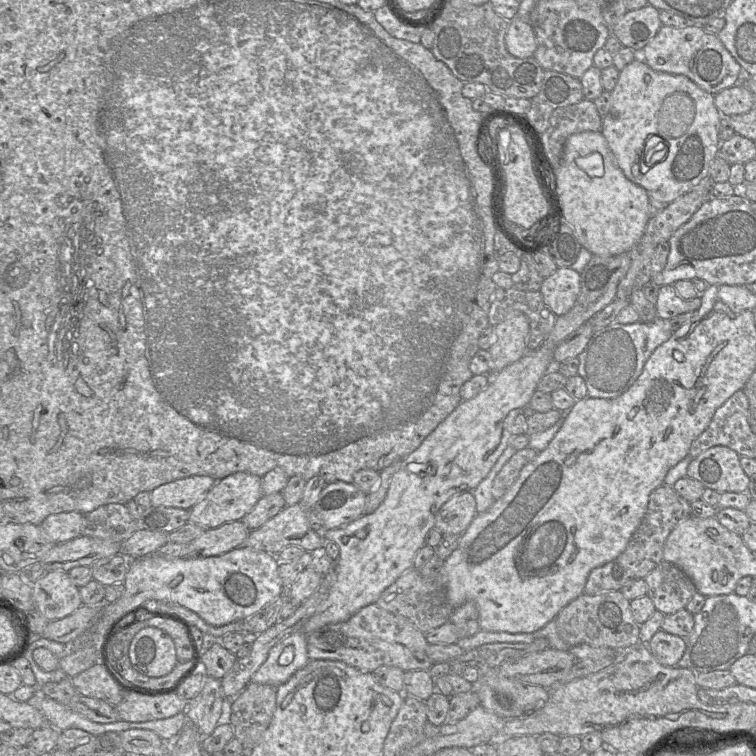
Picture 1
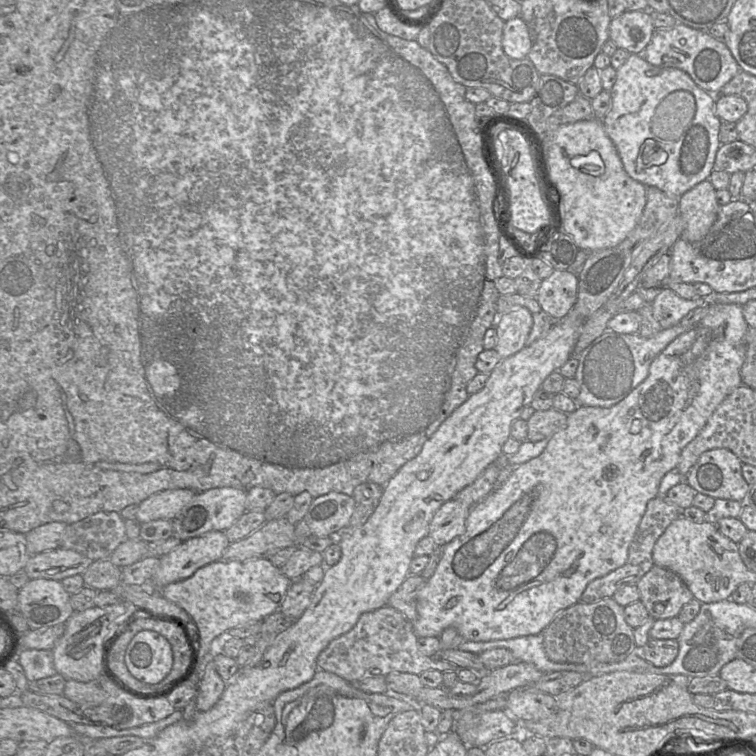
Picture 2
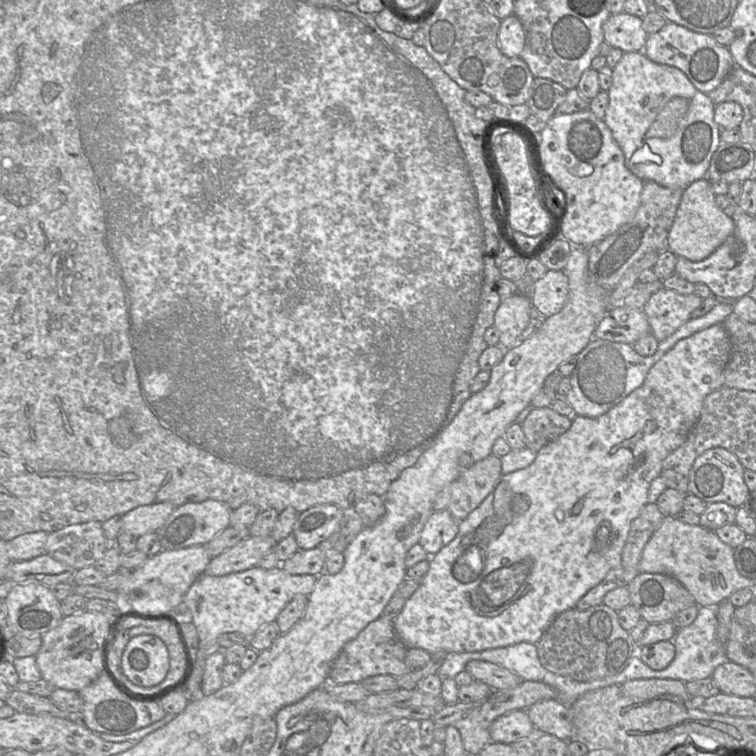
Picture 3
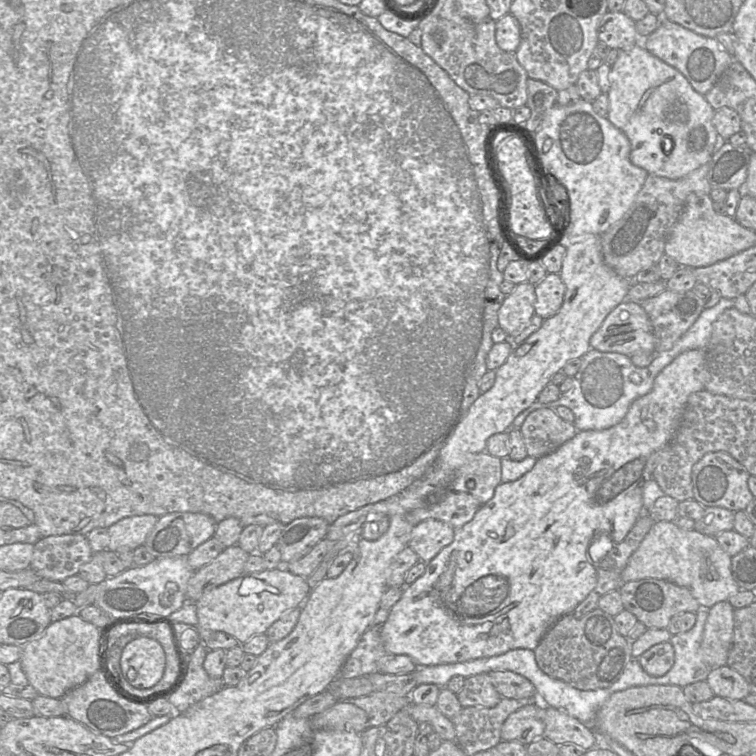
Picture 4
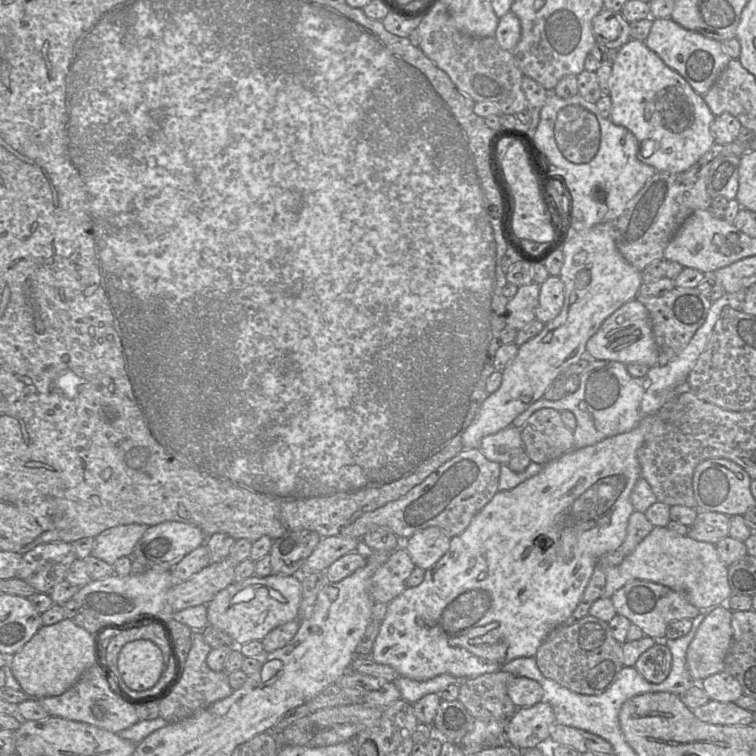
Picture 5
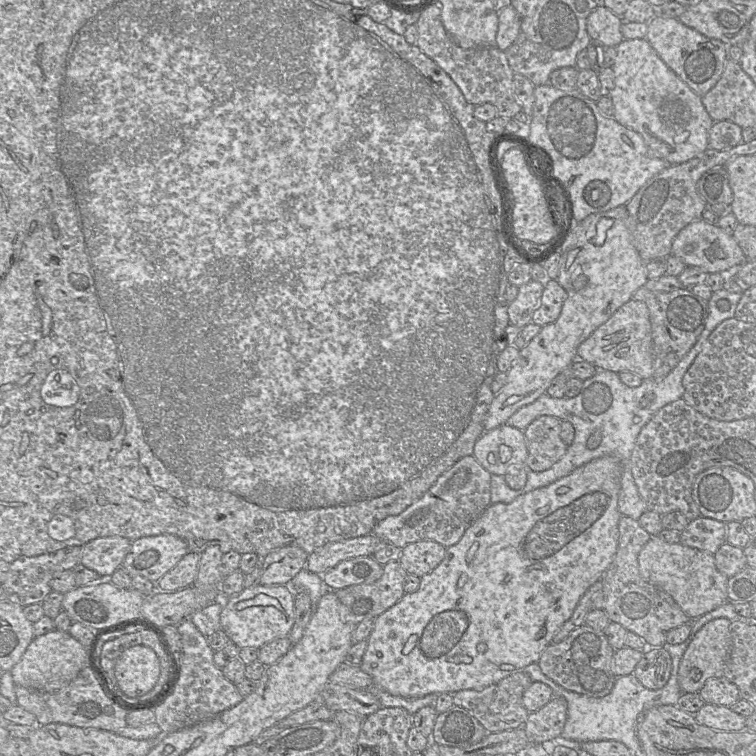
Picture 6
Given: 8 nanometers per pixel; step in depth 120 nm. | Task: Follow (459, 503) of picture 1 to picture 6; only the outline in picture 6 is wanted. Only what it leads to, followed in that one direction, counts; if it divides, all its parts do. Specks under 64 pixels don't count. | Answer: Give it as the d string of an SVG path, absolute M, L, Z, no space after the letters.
M422 540L402 548L399 561L408 574L419 577L435 569L444 559L447 548L433 540Z

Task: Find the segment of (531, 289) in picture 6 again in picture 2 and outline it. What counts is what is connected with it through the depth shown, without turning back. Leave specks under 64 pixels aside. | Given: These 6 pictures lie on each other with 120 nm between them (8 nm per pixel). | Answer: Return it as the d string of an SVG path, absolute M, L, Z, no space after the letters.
M524 307L512 309L498 316L494 326L497 334L494 349L502 359L514 355L526 346L532 324L532 315Z

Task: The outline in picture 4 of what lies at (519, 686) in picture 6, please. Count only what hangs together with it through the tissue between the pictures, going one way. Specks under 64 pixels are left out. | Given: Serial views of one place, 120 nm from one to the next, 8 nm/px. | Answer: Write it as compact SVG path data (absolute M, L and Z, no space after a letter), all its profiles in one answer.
M488 673L467 677L457 697L462 707L492 708L502 699Z

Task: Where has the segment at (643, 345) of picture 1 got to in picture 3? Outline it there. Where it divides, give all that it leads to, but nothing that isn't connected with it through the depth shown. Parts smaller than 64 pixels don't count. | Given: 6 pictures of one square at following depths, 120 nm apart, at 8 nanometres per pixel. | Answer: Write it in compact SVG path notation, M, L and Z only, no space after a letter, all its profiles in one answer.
M734 301L718 302L707 314L687 321L672 335L660 341L657 351L651 356L639 355L633 349L633 346L627 343L592 338L588 345L577 355L577 364L569 376L571 388L565 396L565 400L573 408L574 416L596 418L607 413L631 392L642 386L652 366L678 341L712 325L722 324L733 313L733 304L731 302L734 303Z

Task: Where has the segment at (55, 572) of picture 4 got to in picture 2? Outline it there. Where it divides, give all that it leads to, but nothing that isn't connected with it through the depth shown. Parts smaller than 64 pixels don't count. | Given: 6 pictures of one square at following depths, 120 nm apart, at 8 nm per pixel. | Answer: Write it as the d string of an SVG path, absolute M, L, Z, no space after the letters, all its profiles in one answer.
M97 512L68 524L60 547L96 561L109 558L125 540L125 520L119 512Z

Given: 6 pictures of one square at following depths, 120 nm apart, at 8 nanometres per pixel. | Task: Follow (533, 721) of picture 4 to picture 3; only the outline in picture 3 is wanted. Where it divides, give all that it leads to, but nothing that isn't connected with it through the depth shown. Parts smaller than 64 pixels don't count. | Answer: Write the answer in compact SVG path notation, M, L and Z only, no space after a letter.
M526 709L508 712L495 719L490 726L492 741L506 744L533 738L535 731Z

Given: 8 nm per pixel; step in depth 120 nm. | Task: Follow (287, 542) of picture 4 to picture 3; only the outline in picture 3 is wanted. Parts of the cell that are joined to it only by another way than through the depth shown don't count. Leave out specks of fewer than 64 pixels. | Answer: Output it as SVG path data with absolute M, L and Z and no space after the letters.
M332 504L316 505L302 512L292 530L298 548L317 547L339 530L343 515L344 511Z

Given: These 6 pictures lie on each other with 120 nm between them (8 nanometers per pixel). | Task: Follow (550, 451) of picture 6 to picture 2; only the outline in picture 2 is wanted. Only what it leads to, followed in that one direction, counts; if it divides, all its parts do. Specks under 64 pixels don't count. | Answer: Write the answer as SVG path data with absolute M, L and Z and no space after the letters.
M551 407L548 410L535 411L527 420L527 440L537 442L550 439L555 433L565 428L567 414Z

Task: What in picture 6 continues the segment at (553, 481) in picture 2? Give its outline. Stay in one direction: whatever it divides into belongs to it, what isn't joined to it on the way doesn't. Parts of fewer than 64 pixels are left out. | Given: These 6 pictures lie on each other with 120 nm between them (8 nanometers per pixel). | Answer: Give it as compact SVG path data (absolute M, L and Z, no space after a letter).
M613 456L594 459L555 482L524 493L510 503L491 503L483 513L465 530L461 539L446 550L443 561L431 572L421 577L418 590L405 593L388 610L377 616L374 628L368 637L367 649L360 668L369 674L376 687L391 695L403 698L421 698L428 694L455 693L460 690L483 690L526 666L539 661L543 650L552 643L553 636L572 616L580 598L603 574L613 561L617 548L621 513L618 497L621 488L622 467Z

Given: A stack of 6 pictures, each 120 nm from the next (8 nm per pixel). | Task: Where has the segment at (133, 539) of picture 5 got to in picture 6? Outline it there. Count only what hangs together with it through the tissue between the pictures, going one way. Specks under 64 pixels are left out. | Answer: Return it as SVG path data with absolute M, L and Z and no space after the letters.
M117 535L93 539L83 545L81 564L107 579L121 567L132 542Z

